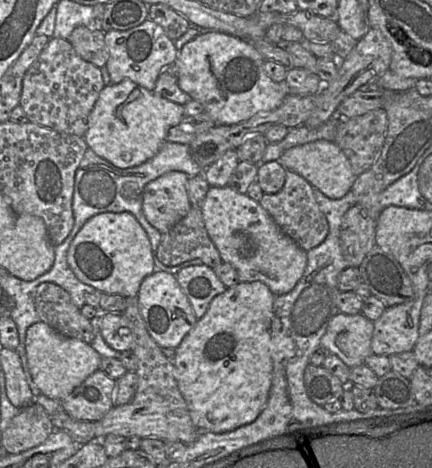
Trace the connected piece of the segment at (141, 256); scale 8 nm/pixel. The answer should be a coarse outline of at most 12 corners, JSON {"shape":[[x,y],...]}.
{"shape":[[130,212],[91,217],[67,262],[82,283],[136,297],[156,270]]}

